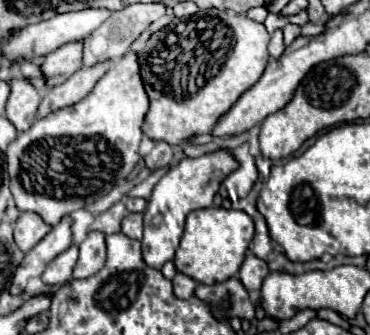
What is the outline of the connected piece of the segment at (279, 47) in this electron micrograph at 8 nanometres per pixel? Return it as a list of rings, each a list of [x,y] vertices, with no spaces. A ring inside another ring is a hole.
[[[276,29],[274,35],[271,36],[268,50],[272,57],[280,57],[284,51],[284,43],[282,43],[282,29]]]

